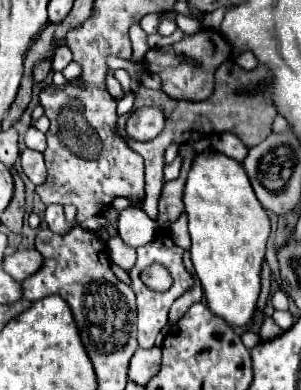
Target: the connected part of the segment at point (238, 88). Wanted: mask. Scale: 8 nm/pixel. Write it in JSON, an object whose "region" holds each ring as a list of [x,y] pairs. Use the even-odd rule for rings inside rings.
{"region":[[[228,60],[216,70],[214,76],[216,76],[214,92],[204,102],[174,100],[160,90],[134,86],[136,98],[131,114],[143,106],[152,106],[152,104],[162,106],[162,110],[164,110],[166,126],[154,140],[138,142],[138,140],[132,140],[130,136],[126,138],[126,116],[118,118],[118,132],[128,142],[128,146],[144,158],[144,164],[146,164],[146,200],[142,204],[142,210],[150,218],[156,218],[156,214],[158,214],[158,196],[160,196],[160,190],[164,186],[164,176],[162,176],[164,150],[172,142],[182,144],[184,140],[188,140],[192,130],[200,130],[204,134],[214,134],[214,132],[220,134],[220,132],[228,130],[228,132],[234,132],[248,148],[252,148],[252,146],[260,144],[272,132],[270,126],[272,126],[272,120],[276,118],[276,108],[270,102],[270,80],[272,78],[270,78],[270,70],[266,66],[258,66],[250,72],[246,72],[246,70],[240,70],[232,60]]]}

